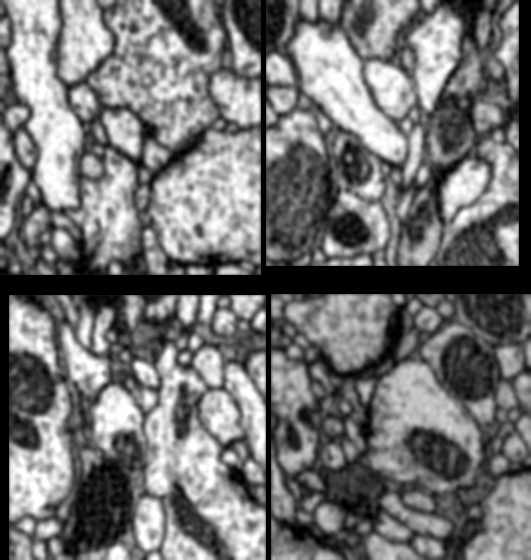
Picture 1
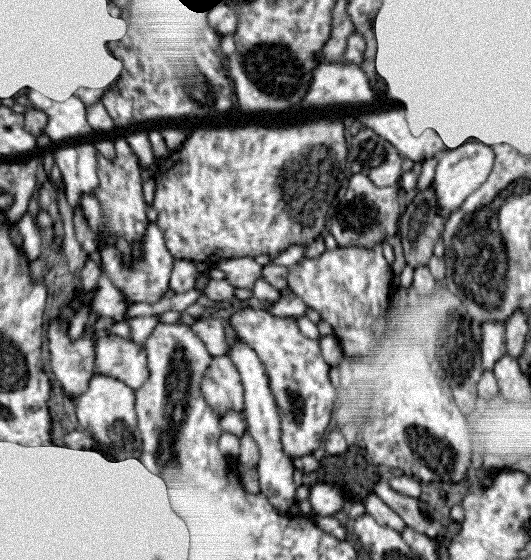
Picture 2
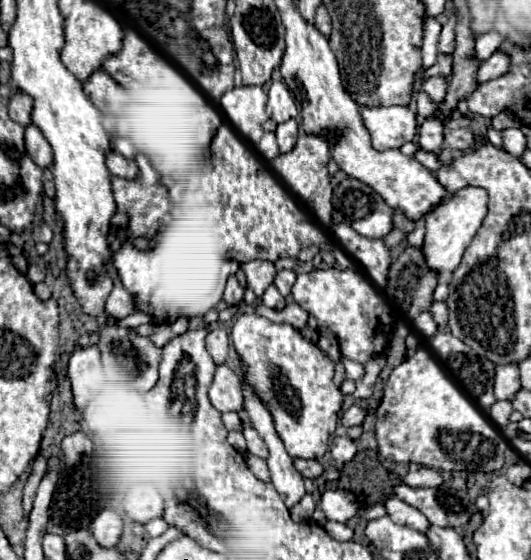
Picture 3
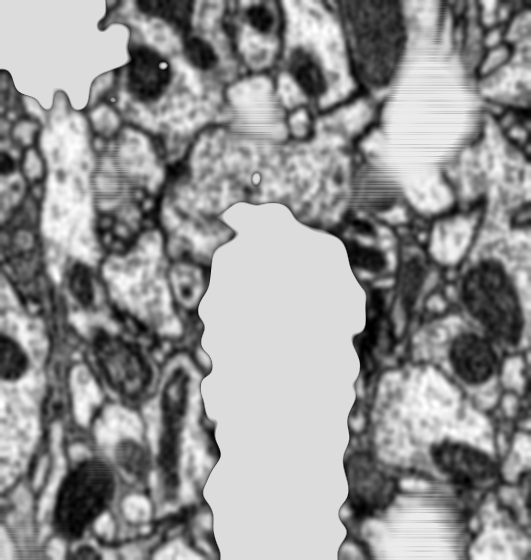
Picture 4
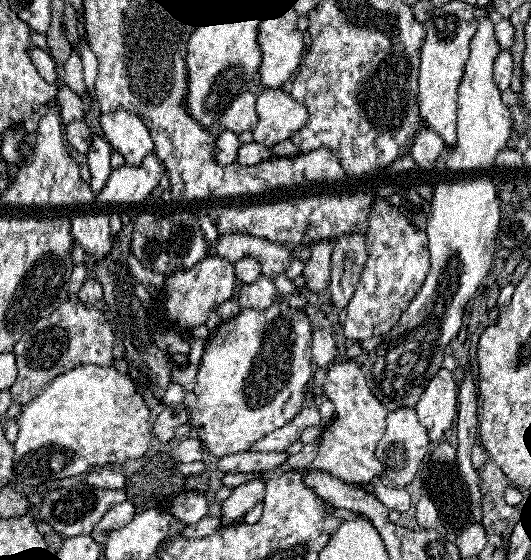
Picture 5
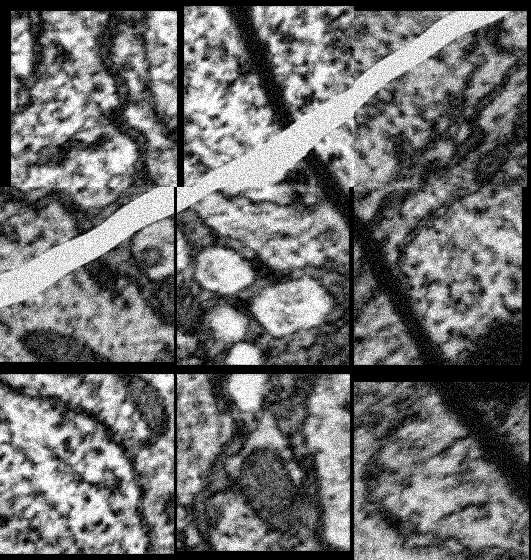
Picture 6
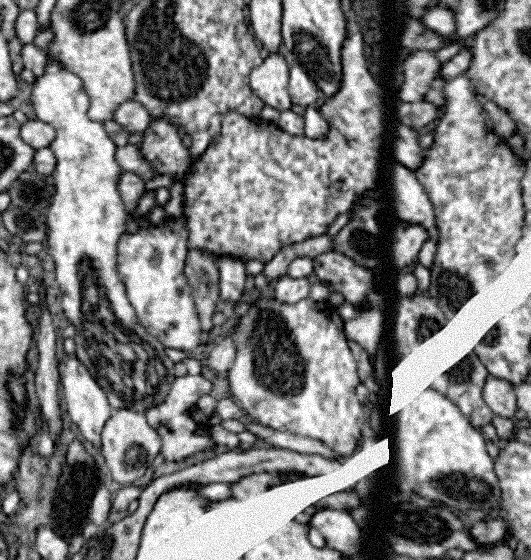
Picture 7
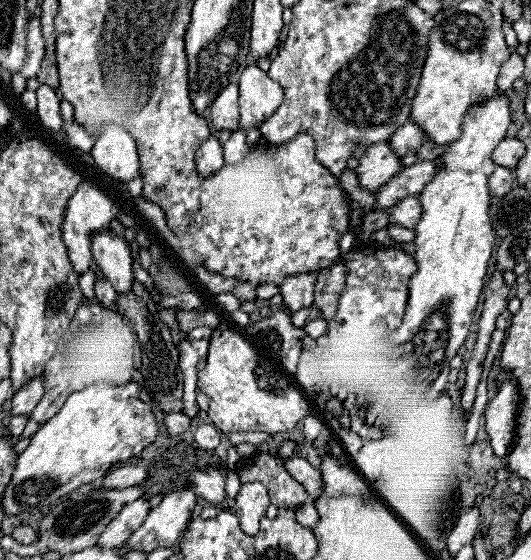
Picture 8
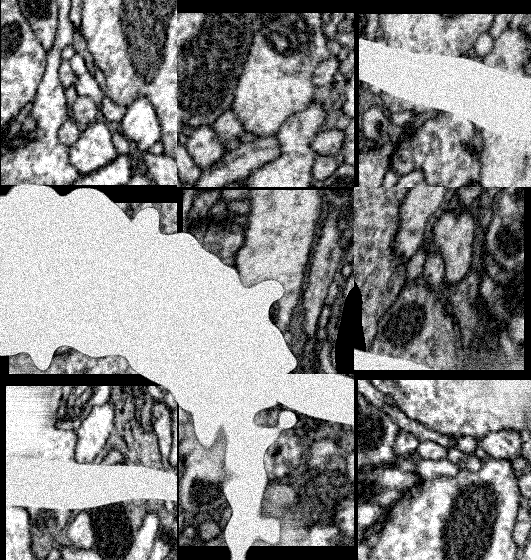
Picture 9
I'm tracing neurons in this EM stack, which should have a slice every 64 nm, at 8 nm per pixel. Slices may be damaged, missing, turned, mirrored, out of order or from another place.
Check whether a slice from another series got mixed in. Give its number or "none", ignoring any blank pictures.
6

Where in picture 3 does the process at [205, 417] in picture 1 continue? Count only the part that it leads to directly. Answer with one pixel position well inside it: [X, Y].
[226, 394]

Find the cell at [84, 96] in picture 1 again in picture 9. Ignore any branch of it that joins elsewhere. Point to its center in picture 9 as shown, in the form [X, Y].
[228, 128]

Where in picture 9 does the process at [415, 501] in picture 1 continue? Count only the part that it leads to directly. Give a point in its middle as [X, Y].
[281, 495]

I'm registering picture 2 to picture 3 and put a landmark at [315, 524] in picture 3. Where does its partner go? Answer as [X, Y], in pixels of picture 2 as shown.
[306, 520]

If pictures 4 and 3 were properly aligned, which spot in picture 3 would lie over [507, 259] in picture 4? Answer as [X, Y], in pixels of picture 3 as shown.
[505, 266]

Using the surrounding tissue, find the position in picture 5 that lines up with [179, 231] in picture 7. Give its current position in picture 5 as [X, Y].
[373, 212]

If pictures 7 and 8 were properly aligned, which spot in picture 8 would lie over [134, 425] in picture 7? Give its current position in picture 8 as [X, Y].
[381, 447]

